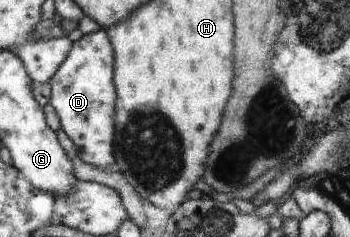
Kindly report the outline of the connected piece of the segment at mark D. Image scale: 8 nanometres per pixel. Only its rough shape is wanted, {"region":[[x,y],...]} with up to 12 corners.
{"region":[[72,44],[49,104],[86,164],[116,168],[114,53]]}

